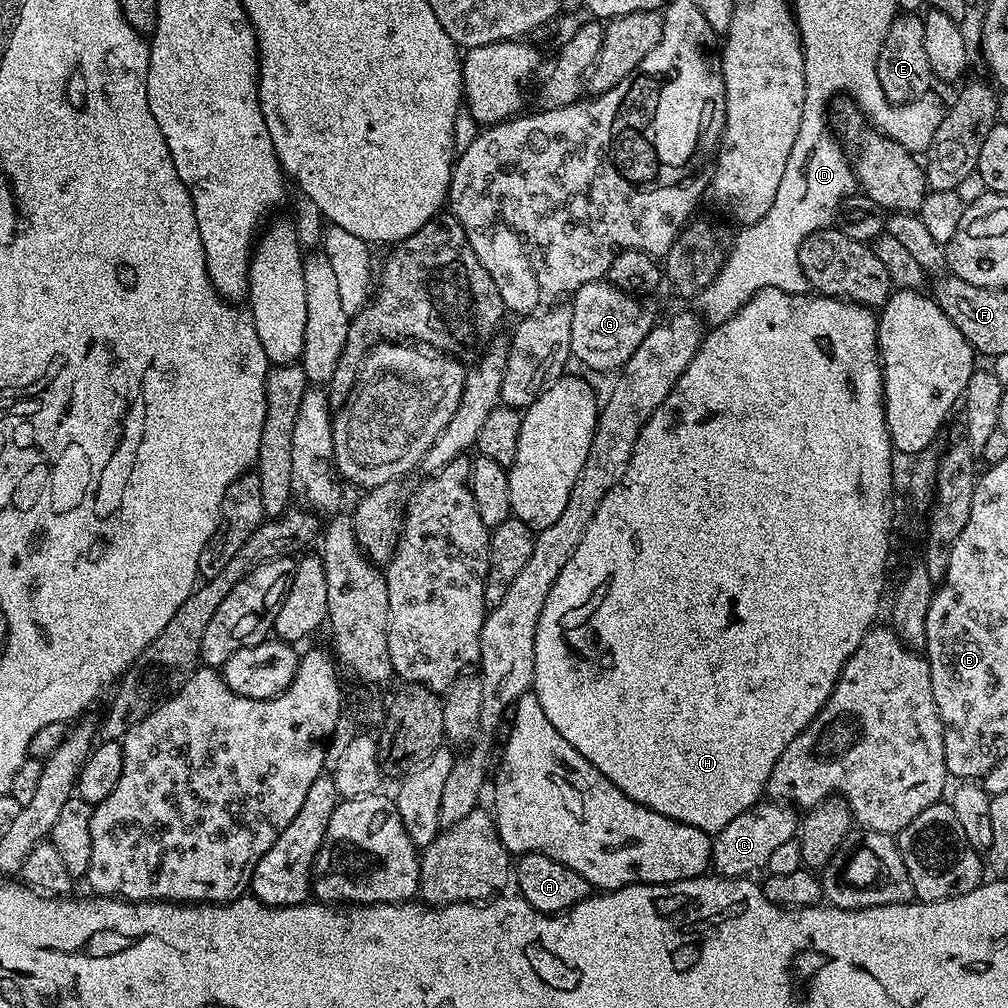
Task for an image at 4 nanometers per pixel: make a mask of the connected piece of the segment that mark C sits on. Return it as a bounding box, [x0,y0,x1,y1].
[711,799,797,878]

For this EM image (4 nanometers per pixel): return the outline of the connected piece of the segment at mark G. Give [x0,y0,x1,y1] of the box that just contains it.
[570,279,658,372]

